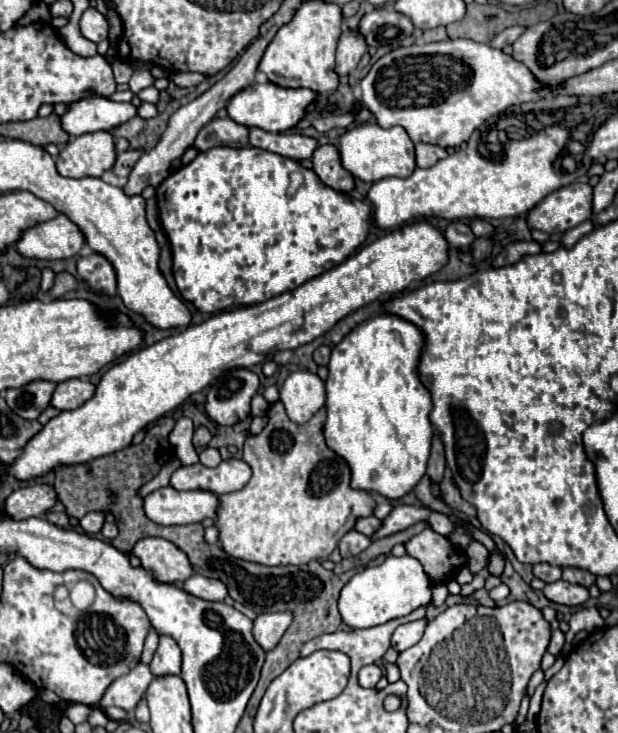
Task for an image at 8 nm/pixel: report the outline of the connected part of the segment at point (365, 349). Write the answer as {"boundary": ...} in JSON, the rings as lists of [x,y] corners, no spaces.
{"boundary":[[[378,314],[360,322],[332,348],[324,436],[326,444],[348,460],[352,488],[402,498],[424,476],[434,428],[430,424],[432,396],[418,376],[422,348],[422,330],[396,314]]]}

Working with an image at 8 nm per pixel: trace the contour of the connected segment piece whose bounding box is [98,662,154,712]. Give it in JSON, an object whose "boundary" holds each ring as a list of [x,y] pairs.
{"boundary":[[[138,662],[128,674],[116,678],[100,698],[98,706],[104,710],[108,706],[120,706],[126,712],[134,710],[136,704],[140,702],[140,696],[144,696],[148,684],[152,682],[152,672],[148,664]]]}

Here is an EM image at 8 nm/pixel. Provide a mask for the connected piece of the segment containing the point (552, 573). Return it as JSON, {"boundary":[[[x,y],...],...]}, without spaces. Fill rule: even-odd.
{"boundary":[[[534,564],[532,572],[536,578],[540,578],[542,582],[556,582],[562,578],[562,568],[558,566],[550,566],[550,564]]]}

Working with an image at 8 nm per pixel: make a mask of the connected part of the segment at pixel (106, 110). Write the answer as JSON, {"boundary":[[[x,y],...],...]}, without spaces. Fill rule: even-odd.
{"boundary":[[[90,94],[70,106],[62,116],[62,128],[70,136],[80,136],[98,130],[112,130],[136,116],[136,106],[128,102],[112,102],[104,96]]]}

